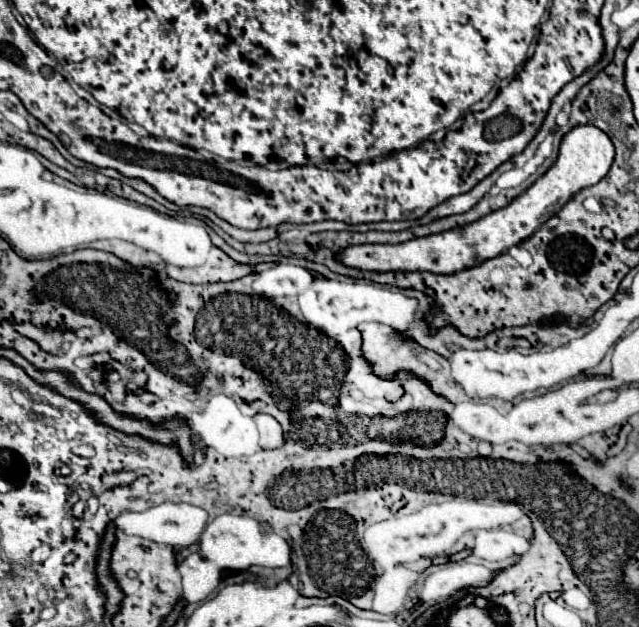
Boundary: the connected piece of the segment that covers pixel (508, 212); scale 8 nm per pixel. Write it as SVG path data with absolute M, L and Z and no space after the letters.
M580 124L574 126L570 132L564 134L560 144L558 160L542 174L526 192L514 198L508 206L490 212L488 216L450 232L440 232L424 238L414 238L402 244L362 244L350 246L340 252L340 260L346 266L354 266L360 270L428 270L434 274L454 274L462 268L482 262L484 258L498 256L512 248L514 244L528 238L538 226L542 226L550 216L554 216L578 190L600 182L614 160L614 144L600 128L594 124Z

